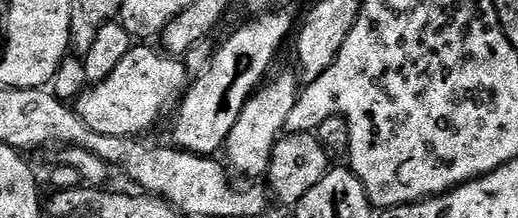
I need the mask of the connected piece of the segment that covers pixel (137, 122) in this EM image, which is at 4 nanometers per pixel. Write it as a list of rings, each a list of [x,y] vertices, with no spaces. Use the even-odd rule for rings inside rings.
[[[137,45],[119,61],[107,81],[92,84],[78,99],[75,110],[80,119],[95,133],[115,137],[141,137],[161,119],[168,103],[176,104],[187,87],[187,67],[174,57],[153,45]]]

